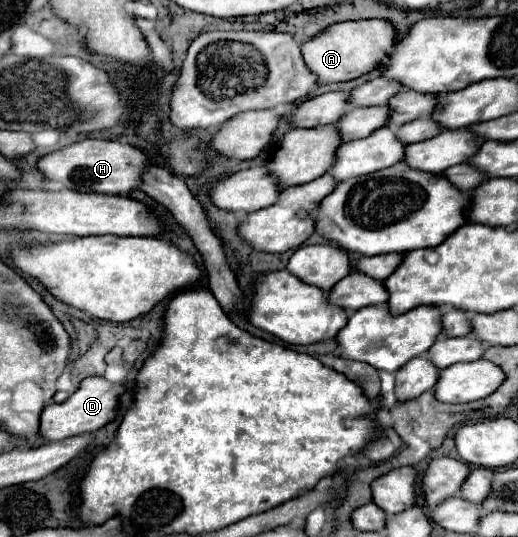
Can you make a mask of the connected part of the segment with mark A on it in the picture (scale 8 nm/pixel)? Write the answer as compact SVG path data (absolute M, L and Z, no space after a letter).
M385 20L337 22L327 26L325 32L303 42L301 52L307 68L317 76L319 84L331 84L359 78L377 68L379 64L383 64L393 52L393 42L395 42L395 28Z

